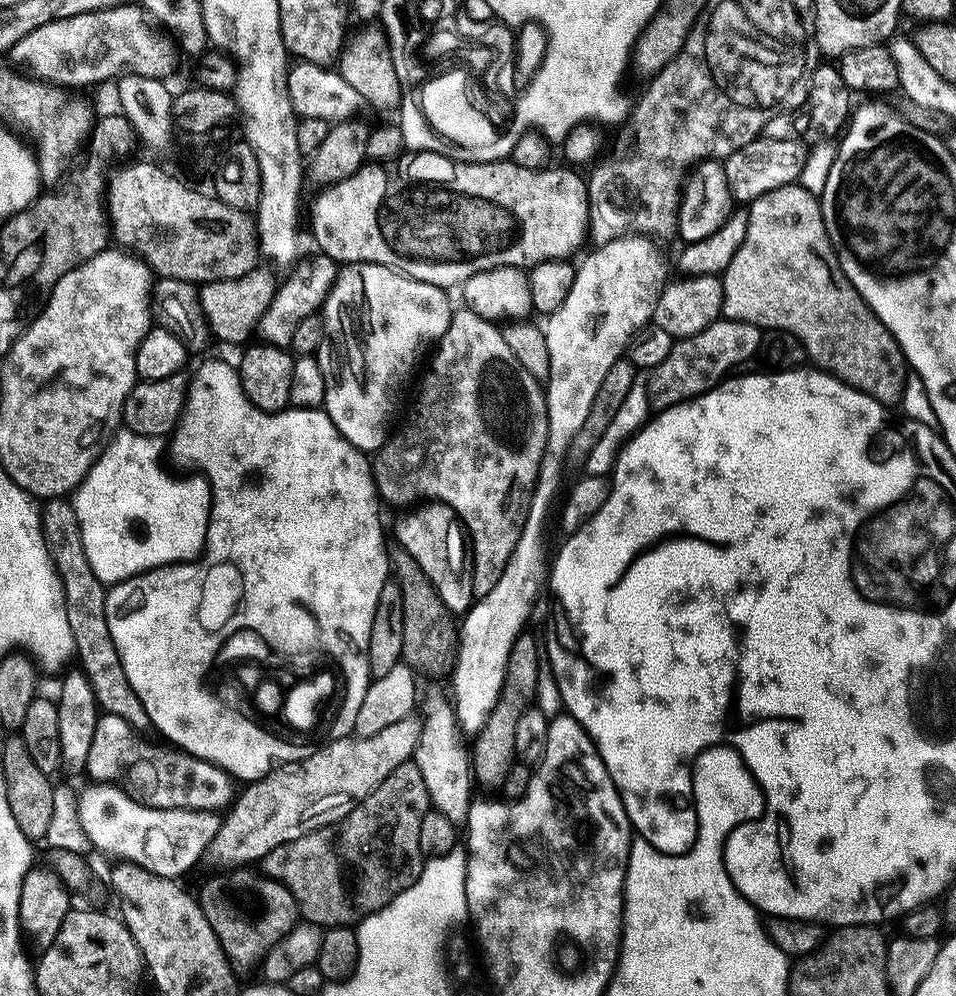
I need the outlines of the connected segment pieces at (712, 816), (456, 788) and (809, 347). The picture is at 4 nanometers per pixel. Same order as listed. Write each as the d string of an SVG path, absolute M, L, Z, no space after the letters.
M717 746L706 749L694 761L692 798L696 802L696 842L712 842L712 850L716 850L716 872L722 872L726 845L718 838L730 838L739 824L760 819L764 812L764 791L744 767L744 759L735 748Z
M432 692L423 697L424 716L420 726L420 737L416 743L414 759L418 770L422 770L422 780L426 782L428 799L431 807L437 808L446 818L450 818L457 826L468 819L468 806L474 799L474 777L470 771L470 760L460 750L458 725L453 705L449 697L440 692Z
M799 183L787 184L751 201L746 211L746 238L738 254L734 254L730 266L722 274L723 315L729 320L753 324L761 330L781 328L784 332L794 334L794 338L804 343L808 360L816 363L813 365L817 369L874 398L879 404L899 405L904 398L904 351L883 322L870 322L870 318L875 318L876 315L840 269L836 252L828 237L828 223L822 218L819 199L801 188Z

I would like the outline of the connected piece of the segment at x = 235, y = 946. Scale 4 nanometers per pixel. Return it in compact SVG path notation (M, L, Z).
M236 870L233 876L212 876L201 882L198 891L200 909L206 914L214 934L218 934L222 950L236 966L259 961L298 923L290 890L259 871L248 871L252 870Z

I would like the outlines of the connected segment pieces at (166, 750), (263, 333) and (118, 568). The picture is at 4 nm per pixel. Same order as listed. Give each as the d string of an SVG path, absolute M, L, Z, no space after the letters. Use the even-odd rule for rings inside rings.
M101 715L98 726L94 726L94 742L90 742L87 775L92 775L91 779L96 782L118 782L120 789L131 800L136 800L146 808L181 808L191 812L216 814L231 805L234 799L234 791L232 792L234 780L223 768L219 768L217 764L211 764L208 760L191 756L183 748L169 746L164 742L151 744L140 736L143 735L132 728L130 722L117 716Z
M315 254L309 260L301 259L291 269L292 277L281 283L276 293L272 296L270 306L266 306L266 314L262 314L258 336L265 344L273 344L279 348L288 348L294 338L294 330L302 318L319 313L323 309L332 288L337 284L337 261L323 254Z
M117 431L74 493L90 570L106 586L154 568L195 561L203 553L212 489L200 474L175 480L160 465L160 444L154 436Z

